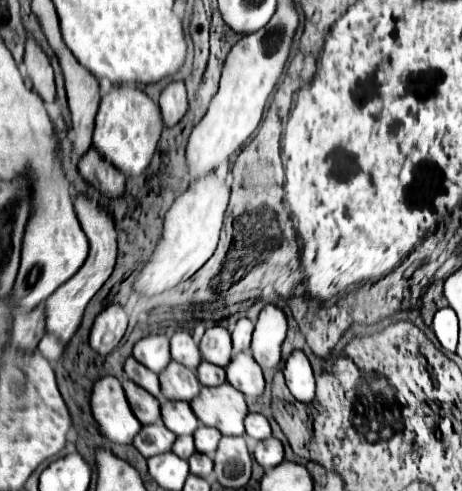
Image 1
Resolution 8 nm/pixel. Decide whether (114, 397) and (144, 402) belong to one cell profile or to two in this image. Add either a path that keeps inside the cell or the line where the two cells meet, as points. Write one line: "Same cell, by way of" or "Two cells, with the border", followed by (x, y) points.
Two cells, with the border (119, 379), (134, 417), (143, 426)

